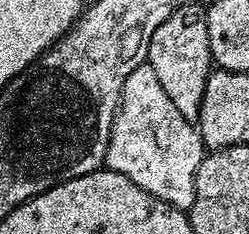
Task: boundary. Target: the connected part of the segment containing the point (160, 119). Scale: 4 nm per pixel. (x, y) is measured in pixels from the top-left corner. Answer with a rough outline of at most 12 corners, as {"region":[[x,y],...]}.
{"region":[[147,64],[126,76],[107,169],[186,212],[206,147]]}

